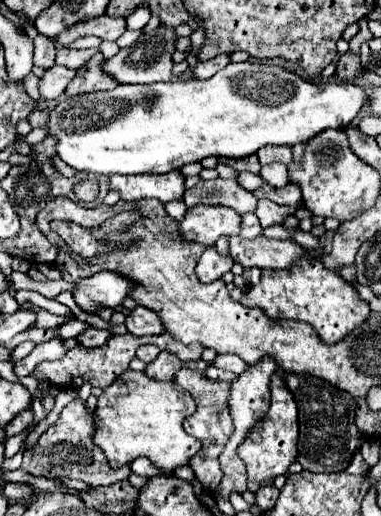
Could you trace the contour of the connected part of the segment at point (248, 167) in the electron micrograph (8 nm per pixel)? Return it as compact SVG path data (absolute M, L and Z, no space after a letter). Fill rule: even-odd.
M249 155L249 157L247 157L247 159L235 159L235 163L225 163L225 162L221 162L221 158L218 158L218 161L220 163L224 163L225 165L230 165L231 167L235 167L235 169L237 169L237 171L249 171L249 173L259 173L259 171L261 171L261 163L259 163L259 159L257 159L257 155Z

